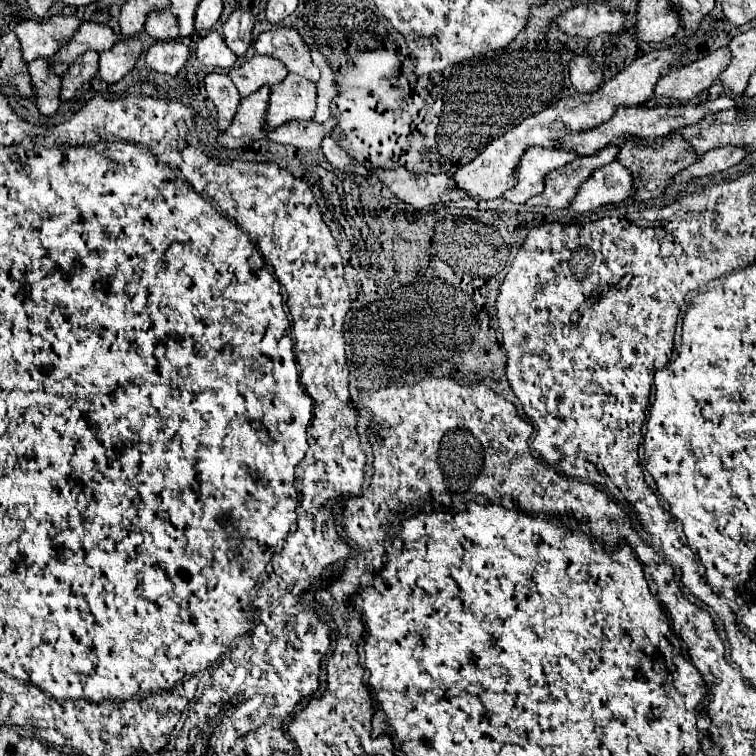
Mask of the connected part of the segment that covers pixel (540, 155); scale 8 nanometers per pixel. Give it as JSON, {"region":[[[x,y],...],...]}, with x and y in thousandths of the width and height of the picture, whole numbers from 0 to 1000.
{"region":[[[700,194],[687,210],[687,221],[681,224],[681,247],[665,255],[665,263],[676,269],[694,269],[700,261],[713,258],[718,253],[721,231],[737,221],[745,221],[763,210],[763,202],[745,197],[724,197],[724,194]]]}

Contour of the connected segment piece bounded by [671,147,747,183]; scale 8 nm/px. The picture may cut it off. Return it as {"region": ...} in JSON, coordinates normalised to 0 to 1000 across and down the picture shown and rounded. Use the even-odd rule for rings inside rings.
{"region":[[[956,194],[956,197],[946,197],[946,200],[935,200],[933,205],[927,205],[927,208],[922,208],[922,213],[914,218],[914,221],[909,221],[909,224],[903,224],[898,231],[893,231],[893,234],[888,234],[888,239],[890,242],[906,242],[906,239],[911,239],[911,237],[917,237],[917,234],[930,234],[930,231],[940,231],[940,229],[951,229],[951,226],[956,226],[956,224],[962,224],[962,221],[970,221],[970,218],[975,218],[983,208],[985,208],[985,197],[980,197],[980,194]]]}

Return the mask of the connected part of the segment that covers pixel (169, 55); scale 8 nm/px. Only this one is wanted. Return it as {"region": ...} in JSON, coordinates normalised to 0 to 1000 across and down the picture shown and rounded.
{"region":[[[208,54],[194,65],[192,83],[197,91],[234,99],[234,94],[245,86],[250,75],[250,65],[237,54]]]}

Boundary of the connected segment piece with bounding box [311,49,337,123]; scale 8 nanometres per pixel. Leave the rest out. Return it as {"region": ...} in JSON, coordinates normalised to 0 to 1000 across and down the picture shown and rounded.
{"region":[[[419,65],[411,67],[411,78],[422,89],[422,94],[425,94],[425,102],[419,107],[419,144],[417,144],[417,152],[414,152],[411,160],[414,163],[430,163],[435,157],[438,134],[446,128],[443,99],[440,99],[440,91],[435,89],[433,78]]]}

